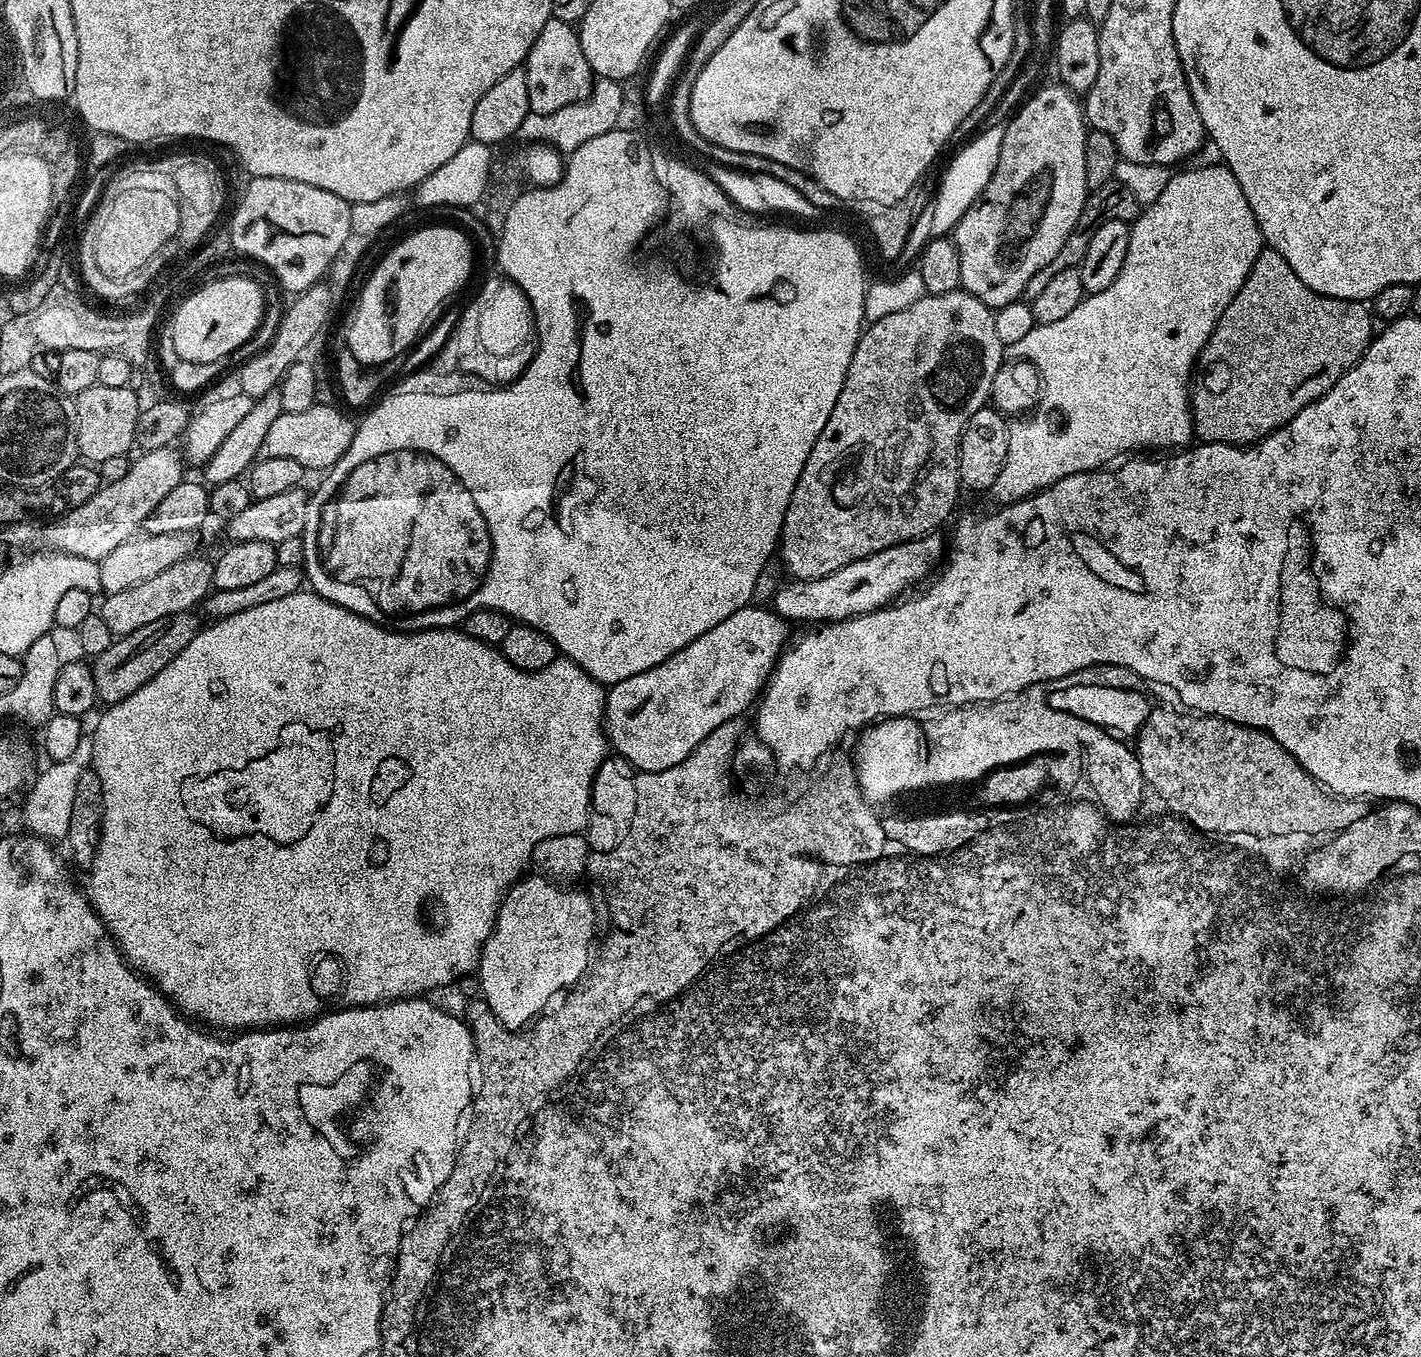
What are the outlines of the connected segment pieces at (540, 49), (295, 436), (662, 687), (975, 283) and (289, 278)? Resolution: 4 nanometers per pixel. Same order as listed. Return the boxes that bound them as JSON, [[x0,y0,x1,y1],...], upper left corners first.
[[522,20,594,114],[259,404,353,470],[604,607,790,772],[954,82,1090,310],[232,176,350,294]]

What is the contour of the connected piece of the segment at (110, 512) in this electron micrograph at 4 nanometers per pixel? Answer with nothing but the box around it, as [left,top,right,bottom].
[44,446,186,562]

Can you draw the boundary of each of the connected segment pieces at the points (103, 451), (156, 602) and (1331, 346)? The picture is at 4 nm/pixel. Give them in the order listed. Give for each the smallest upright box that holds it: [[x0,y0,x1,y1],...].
[[75,383,142,464],[98,554,213,638],[1190,247,1374,446]]

